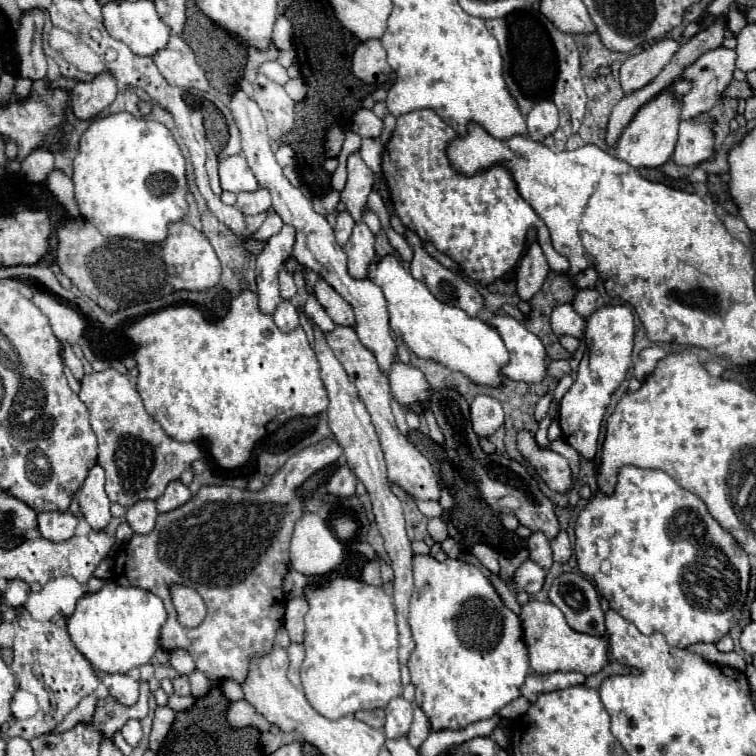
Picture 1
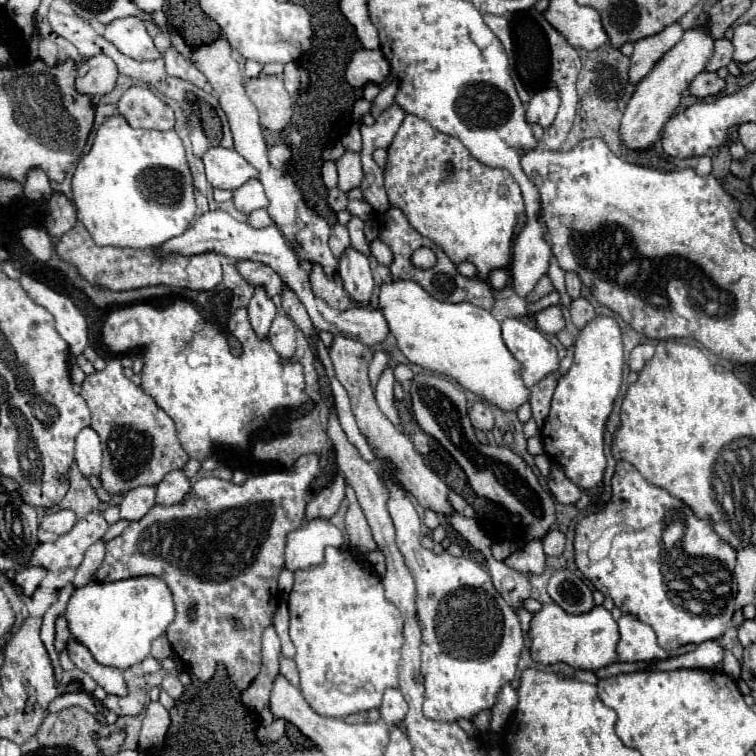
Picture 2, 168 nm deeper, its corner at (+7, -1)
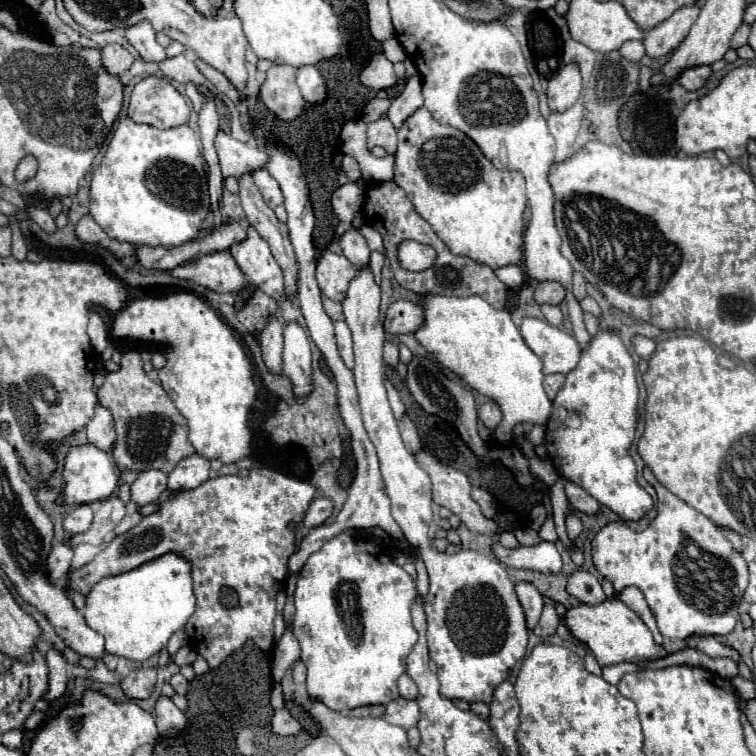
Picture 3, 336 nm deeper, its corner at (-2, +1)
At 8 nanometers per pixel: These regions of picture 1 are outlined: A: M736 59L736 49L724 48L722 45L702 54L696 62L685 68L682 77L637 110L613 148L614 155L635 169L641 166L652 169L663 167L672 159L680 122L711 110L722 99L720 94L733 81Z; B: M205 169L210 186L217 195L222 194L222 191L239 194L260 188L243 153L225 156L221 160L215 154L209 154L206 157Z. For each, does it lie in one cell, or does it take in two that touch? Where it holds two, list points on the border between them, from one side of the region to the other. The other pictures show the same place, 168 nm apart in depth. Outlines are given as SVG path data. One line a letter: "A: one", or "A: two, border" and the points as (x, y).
A: two, border (682, 77), (691, 82), (690, 89), (681, 99), (682, 105), (679, 116), (682, 119)
B: two, border (218, 160), (217, 173), (222, 190)

